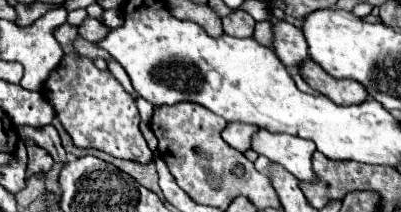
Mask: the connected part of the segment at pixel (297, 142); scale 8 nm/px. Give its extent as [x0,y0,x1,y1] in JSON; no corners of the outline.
[251,127,317,181]

